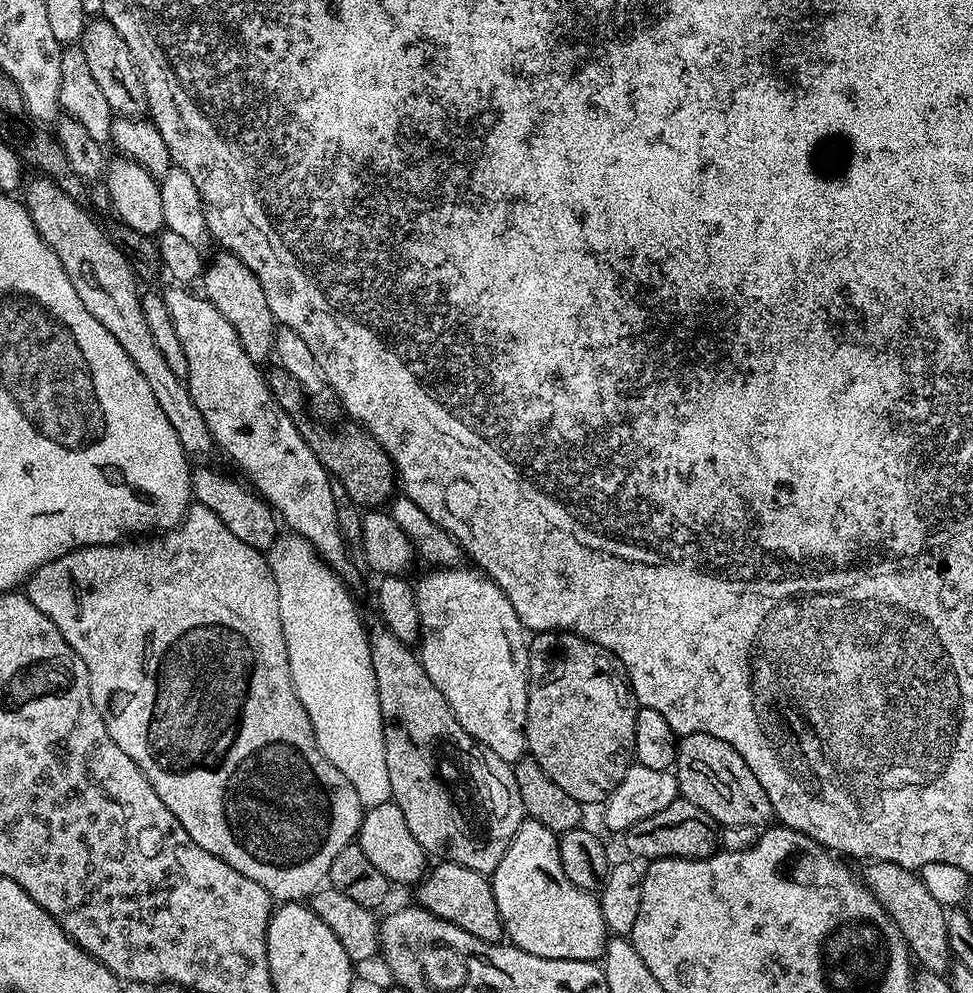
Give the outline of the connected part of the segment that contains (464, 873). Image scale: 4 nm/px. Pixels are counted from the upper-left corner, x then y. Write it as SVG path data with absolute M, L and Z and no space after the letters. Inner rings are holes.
M436 862L427 869L426 875L415 885L415 903L425 908L430 914L442 918L446 922L454 922L466 934L474 934L474 938L482 938L482 942L501 943L504 927L498 914L498 906L494 902L494 890L491 879L478 870L470 870L461 864Z

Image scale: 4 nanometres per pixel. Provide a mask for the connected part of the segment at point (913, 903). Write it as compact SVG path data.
M885 860L865 863L863 868L864 885L872 891L874 898L878 898L878 902L882 902L886 914L890 914L890 918L894 918L915 963L926 972L947 973L954 957L948 937L948 918L945 905L931 897L930 890L926 890L920 875L911 868L903 868L894 862Z

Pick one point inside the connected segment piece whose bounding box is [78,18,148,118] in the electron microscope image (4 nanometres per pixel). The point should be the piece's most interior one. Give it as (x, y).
(111, 64)

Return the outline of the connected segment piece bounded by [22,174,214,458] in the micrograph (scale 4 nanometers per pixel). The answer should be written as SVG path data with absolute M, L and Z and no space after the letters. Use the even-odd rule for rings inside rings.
M39 174L33 176L32 181L29 179L23 185L22 203L28 209L30 218L38 230L38 234L46 242L46 246L50 246L50 250L54 250L54 254L58 254L58 262L62 262L62 266L66 270L66 278L70 278L70 282L74 286L74 294L78 294L78 298L82 298L82 306L86 306L86 310L90 310L90 314L94 314L94 318L98 318L98 322L102 322L102 326L106 326L106 330L110 330L110 334L114 334L118 346L122 346L122 350L126 350L126 354L130 354L130 362L134 362L134 366L138 366L142 378L146 378L146 382L150 382L150 391L153 392L154 399L158 401L158 406L162 406L162 414L166 414L166 418L170 418L170 426L174 426L174 434L178 434L178 442L182 442L189 457L196 458L196 456L206 455L211 448L214 448L212 433L208 431L206 418L202 418L202 410L198 410L198 406L194 406L194 398L190 394L187 383L181 376L174 374L174 370L170 370L170 362L166 362L166 354L162 354L162 350L158 350L158 342L154 342L154 334L146 322L142 291L140 292L139 286L136 285L137 269L125 256L124 251L114 243L111 235L107 231L103 232L96 225L94 218L96 216L87 207L84 209L85 205L81 201L70 198L70 194L63 192L50 177Z

